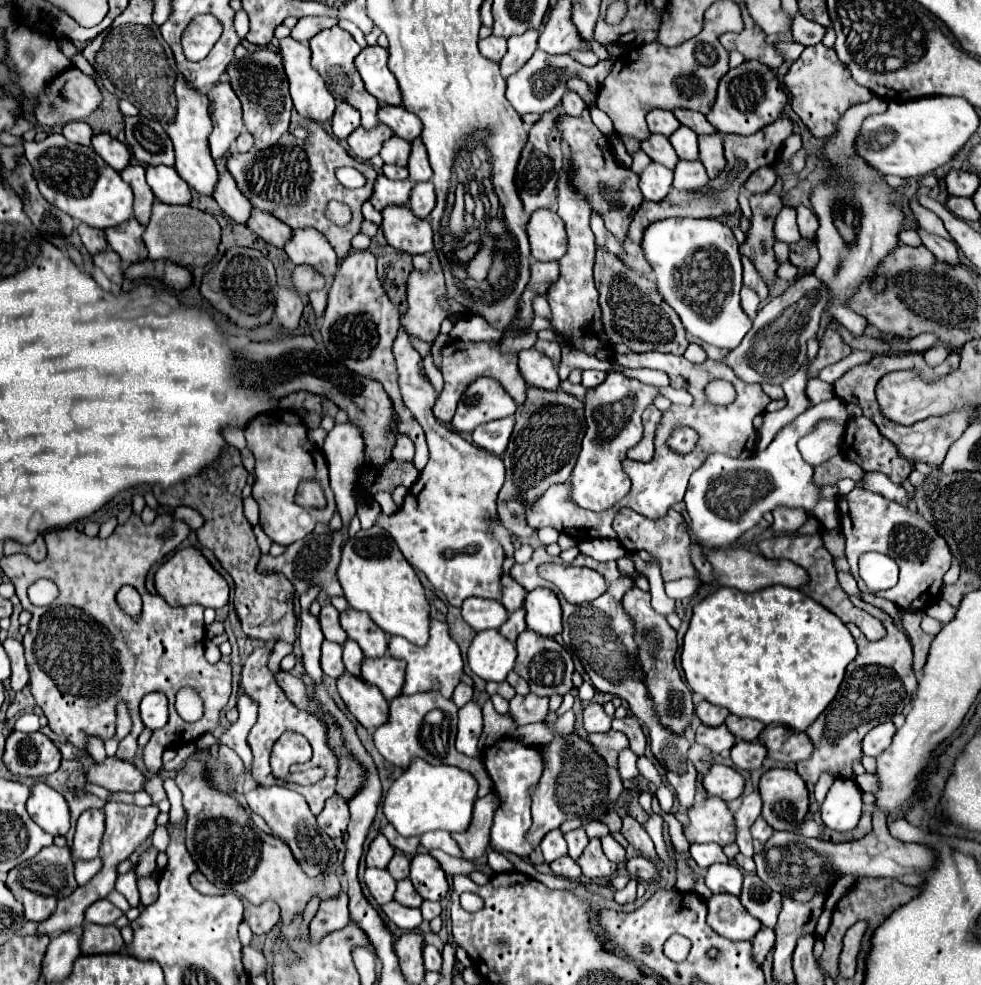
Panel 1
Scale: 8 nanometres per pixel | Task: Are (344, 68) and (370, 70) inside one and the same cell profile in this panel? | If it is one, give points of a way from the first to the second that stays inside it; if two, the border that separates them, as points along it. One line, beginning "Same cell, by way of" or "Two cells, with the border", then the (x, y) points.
Two cells, with the border (362, 49), (361, 53), (355, 58), (354, 63), (363, 79), (366, 91), (371, 96), (374, 96), (380, 102), (380, 105)

